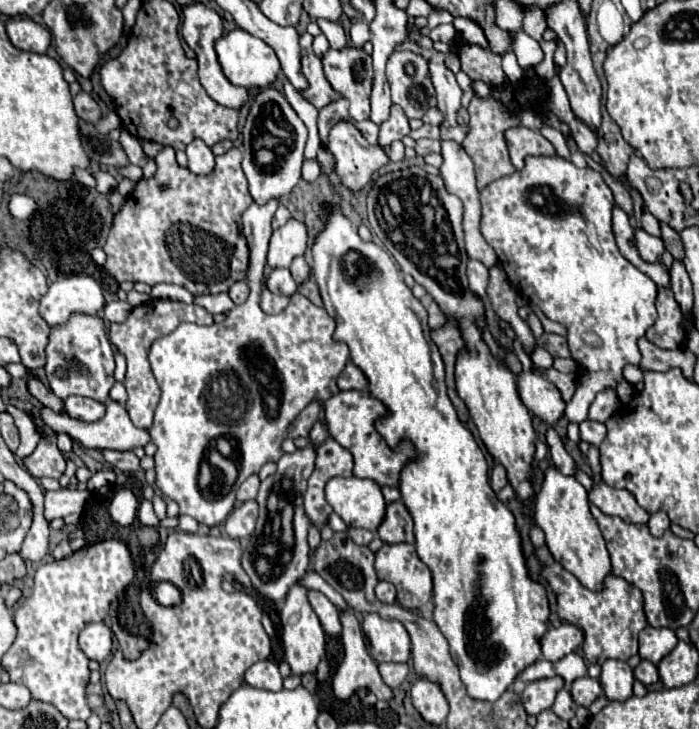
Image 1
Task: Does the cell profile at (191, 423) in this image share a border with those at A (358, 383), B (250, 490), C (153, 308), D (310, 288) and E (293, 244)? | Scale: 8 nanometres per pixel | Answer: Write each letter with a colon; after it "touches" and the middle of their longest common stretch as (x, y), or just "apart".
A: touches (339, 376)
B: touches (241, 484)
C: touches (153, 372)
D: touches (309, 299)
E: touches (267, 248)

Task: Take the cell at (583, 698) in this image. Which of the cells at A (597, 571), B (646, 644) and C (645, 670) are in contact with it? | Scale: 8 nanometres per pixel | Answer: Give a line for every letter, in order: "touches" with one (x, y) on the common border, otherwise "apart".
A: apart
B: apart
C: apart

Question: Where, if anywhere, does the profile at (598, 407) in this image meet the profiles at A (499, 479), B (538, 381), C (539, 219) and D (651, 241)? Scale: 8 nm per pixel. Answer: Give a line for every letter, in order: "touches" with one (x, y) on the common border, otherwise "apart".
A: apart
B: apart
C: touches (594, 397)
D: apart

